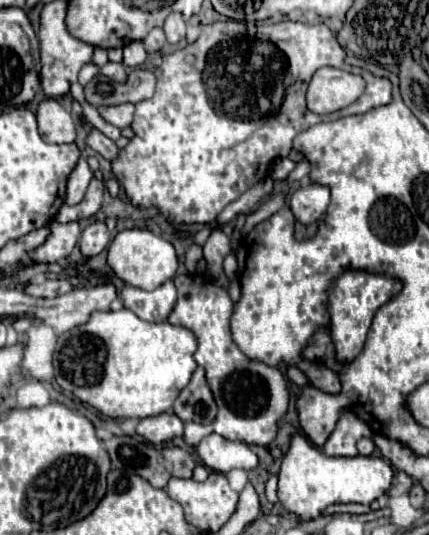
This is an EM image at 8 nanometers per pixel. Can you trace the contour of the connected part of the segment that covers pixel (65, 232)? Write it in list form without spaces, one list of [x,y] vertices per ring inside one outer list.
[[[52,221],[52,233],[48,237],[48,241],[44,245],[40,245],[40,249],[36,249],[36,253],[32,253],[30,261],[36,263],[58,263],[64,261],[76,247],[80,239],[80,223],[58,223]]]

